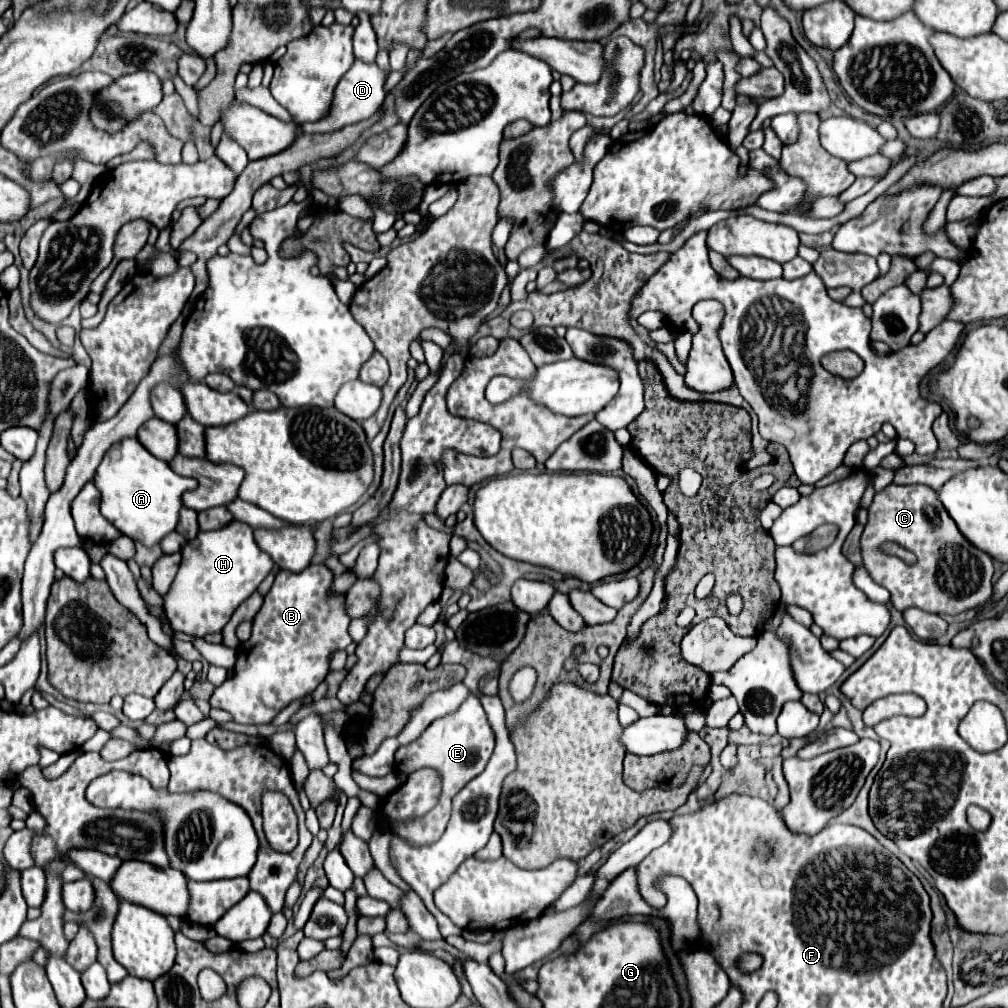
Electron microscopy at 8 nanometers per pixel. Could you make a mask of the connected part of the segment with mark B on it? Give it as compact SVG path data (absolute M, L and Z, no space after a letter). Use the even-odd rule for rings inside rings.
M311 564L299 574L287 570L277 572L275 582L253 620L251 638L237 648L235 676L215 688L213 696L209 698L209 704L213 708L227 710L239 724L267 724L289 702L313 692L317 684L325 680L325 676L329 674L329 658L333 656L333 652L345 650L353 642L349 636L351 616L347 614L345 594L333 592L331 584L333 570L329 570L325 564Z

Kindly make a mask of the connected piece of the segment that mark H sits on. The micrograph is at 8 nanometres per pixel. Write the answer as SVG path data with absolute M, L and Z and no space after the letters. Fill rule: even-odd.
M239 520L215 532L199 532L195 540L185 544L181 554L183 562L169 592L163 596L163 608L173 630L197 638L221 632L235 608L275 570L271 556L255 544L253 528Z

